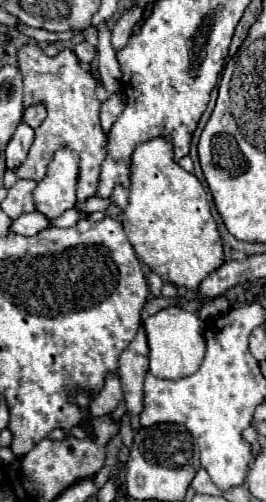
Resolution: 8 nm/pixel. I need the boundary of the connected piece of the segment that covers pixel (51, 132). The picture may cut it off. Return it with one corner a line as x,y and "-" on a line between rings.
25,44
23,48
19,48
17,52
17,68
23,76
23,102
27,106
27,98
43,98
45,106
47,106
47,118
41,122
39,128
35,128
35,142
29,150
27,160
19,166
17,176
19,178
27,178
27,180
41,180
45,176
45,168
47,162
53,158
53,152
59,146
67,146
71,150
75,150
81,156
81,164
79,164
79,184
77,184
77,200
85,202
87,198
93,198
97,194
97,184
99,184
99,174
101,174
101,162
107,156
107,136
99,124
99,100
95,96
95,76
85,72
79,66
77,56
71,50
63,50
57,56
49,58
37,44

